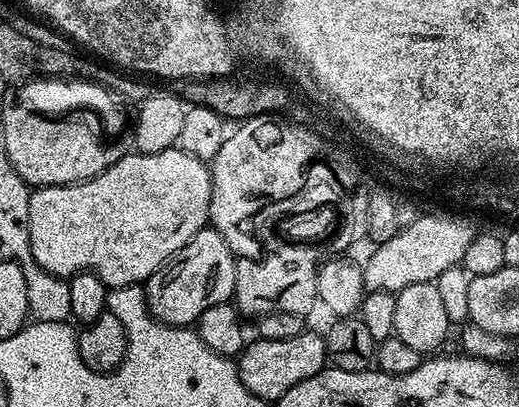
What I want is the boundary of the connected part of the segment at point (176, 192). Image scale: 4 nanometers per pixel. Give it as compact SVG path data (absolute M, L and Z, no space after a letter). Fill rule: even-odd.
M173 147L166 151L157 153L141 153L139 151L125 152L118 163L114 163L106 171L102 171L94 179L83 181L77 185L41 185L32 189L30 195L30 251L38 263L46 272L52 273L56 277L65 279L72 277L76 273L93 273L102 279L102 283L107 285L109 290L115 291L127 285L140 285L147 281L162 263L166 263L173 255L186 243L190 243L192 236L199 229L205 228L209 224L208 208L210 207L210 191L212 190L212 170L203 161L199 161L194 155L186 155L179 147Z

